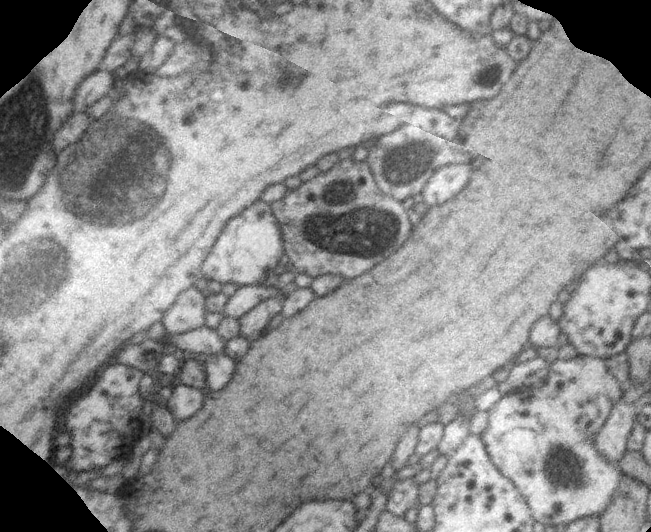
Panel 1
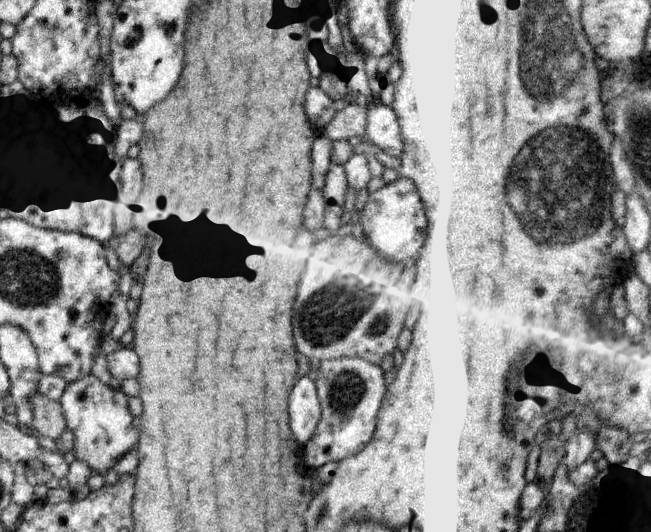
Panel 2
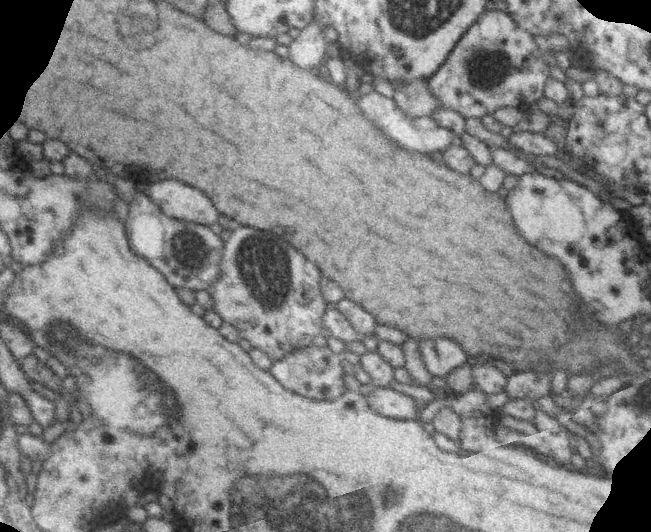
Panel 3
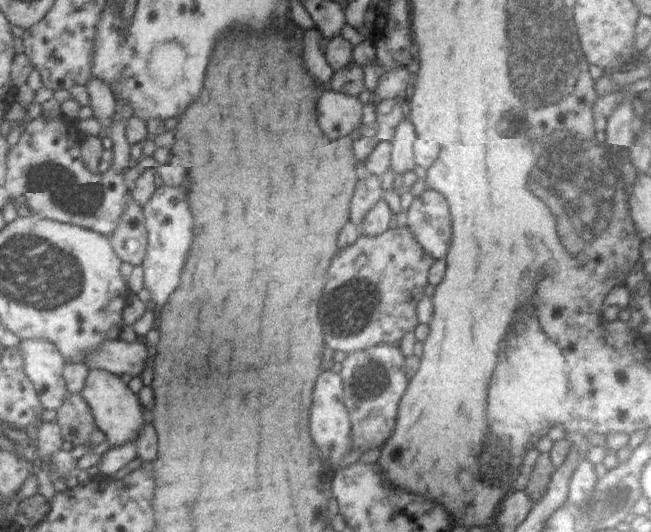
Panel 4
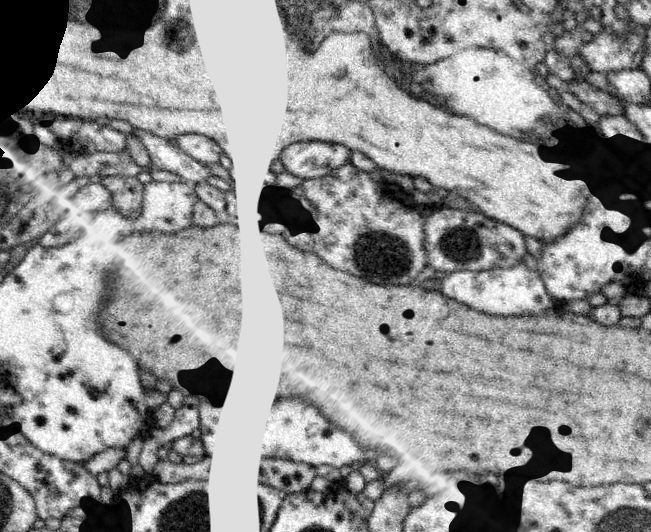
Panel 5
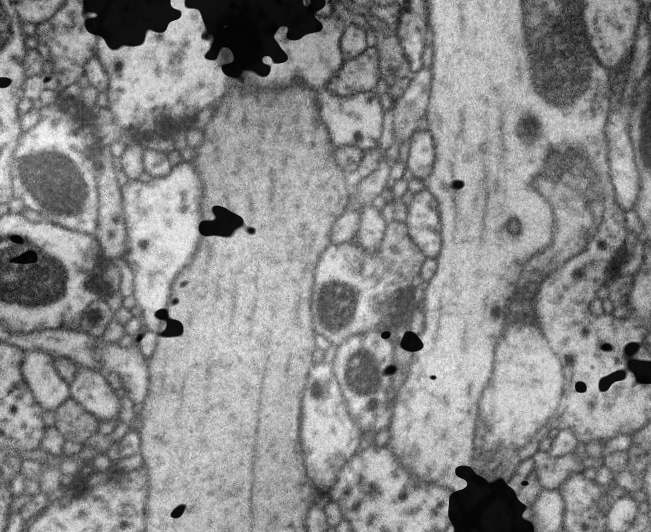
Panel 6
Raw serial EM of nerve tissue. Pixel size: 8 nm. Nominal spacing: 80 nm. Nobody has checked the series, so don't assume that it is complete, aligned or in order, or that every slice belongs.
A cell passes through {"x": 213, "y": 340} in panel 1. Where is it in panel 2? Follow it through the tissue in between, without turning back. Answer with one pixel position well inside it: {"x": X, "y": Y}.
{"x": 351, "y": 123}

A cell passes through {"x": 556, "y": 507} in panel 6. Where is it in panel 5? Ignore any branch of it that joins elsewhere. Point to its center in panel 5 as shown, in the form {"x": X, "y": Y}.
{"x": 634, "y": 86}

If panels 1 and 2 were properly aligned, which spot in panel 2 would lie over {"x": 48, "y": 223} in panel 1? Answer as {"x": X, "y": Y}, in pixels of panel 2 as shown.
{"x": 570, "y": 103}

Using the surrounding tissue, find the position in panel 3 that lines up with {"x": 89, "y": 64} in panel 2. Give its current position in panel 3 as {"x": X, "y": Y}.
{"x": 579, "y": 157}

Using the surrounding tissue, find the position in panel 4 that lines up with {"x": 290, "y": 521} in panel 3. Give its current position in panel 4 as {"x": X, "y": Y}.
{"x": 596, "y": 206}

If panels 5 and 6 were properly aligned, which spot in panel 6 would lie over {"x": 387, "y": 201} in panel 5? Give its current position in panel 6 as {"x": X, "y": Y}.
{"x": 391, "y": 301}

